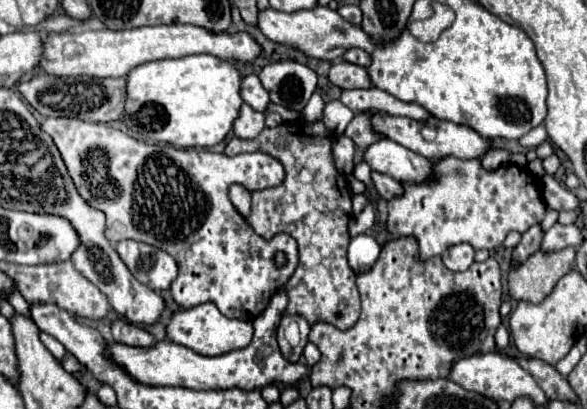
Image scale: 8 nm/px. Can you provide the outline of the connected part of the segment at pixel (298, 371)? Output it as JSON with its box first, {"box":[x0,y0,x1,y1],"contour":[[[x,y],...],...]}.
{"box":[109,291,307,391],"contour":[[[277,291],[273,299],[269,301],[267,309],[253,320],[254,336],[251,345],[239,351],[229,351],[227,355],[205,357],[173,341],[159,341],[147,349],[111,343],[109,351],[117,365],[121,365],[135,381],[145,383],[145,385],[179,385],[179,387],[197,389],[197,391],[233,389],[233,387],[243,389],[243,391],[253,391],[253,389],[263,389],[273,383],[293,385],[307,375],[307,367],[301,363],[291,363],[283,359],[279,351],[275,333],[277,333],[281,313],[285,311],[285,307],[287,307],[287,293]]]}

